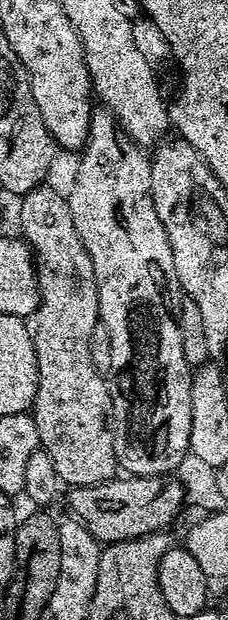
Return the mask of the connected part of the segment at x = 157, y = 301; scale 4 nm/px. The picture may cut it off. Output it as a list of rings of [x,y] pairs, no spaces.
[[[92,108],[89,135],[78,154],[79,166],[66,198],[77,235],[81,235],[81,243],[93,263],[95,284],[99,287],[99,319],[109,331],[109,347],[113,347],[109,388],[116,466],[133,477],[161,477],[174,474],[183,456],[189,453],[189,427],[193,423],[191,373],[181,351],[173,251],[153,207],[151,163],[148,154],[143,153],[146,152],[120,129],[108,109]]]

